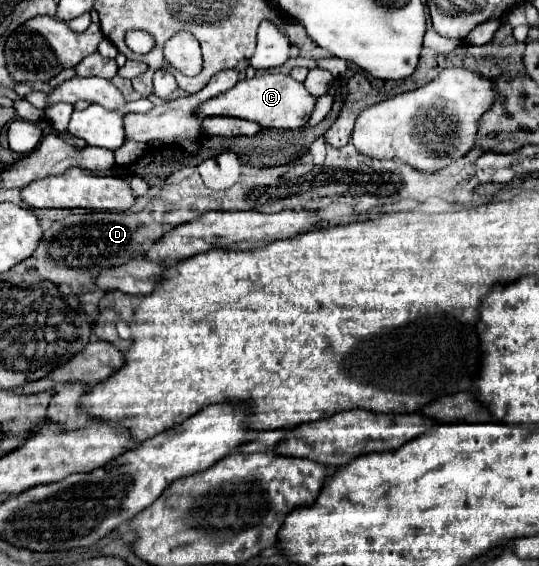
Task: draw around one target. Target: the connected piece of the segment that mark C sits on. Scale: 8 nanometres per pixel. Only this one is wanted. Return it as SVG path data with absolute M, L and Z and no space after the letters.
M260 75L252 79L238 81L230 91L216 95L214 99L208 99L198 107L198 115L202 117L240 117L246 121L260 123L262 128L298 129L304 127L312 109L314 109L316 97L312 97L306 87L298 81L294 81L290 75Z

